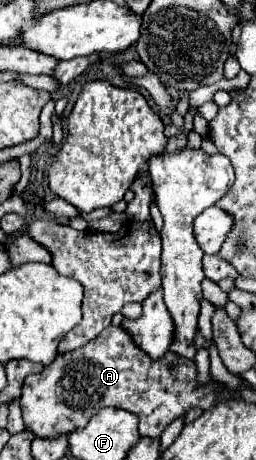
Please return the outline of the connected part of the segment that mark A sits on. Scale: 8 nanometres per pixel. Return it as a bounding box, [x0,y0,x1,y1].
[20,326,232,438]

